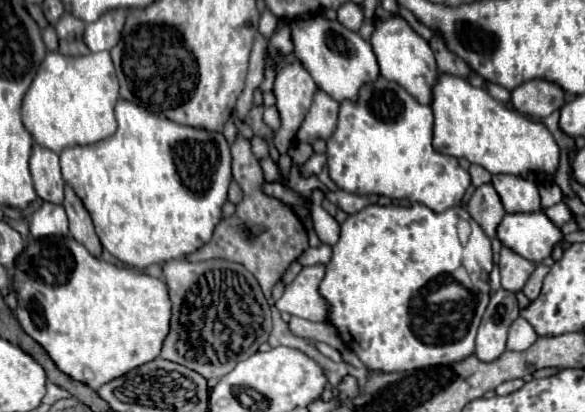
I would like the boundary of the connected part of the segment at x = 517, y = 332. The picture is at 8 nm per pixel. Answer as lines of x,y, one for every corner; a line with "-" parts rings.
517,317
517,319
511,323
511,327
509,327
507,349
511,349
511,351
525,351
525,349
529,349
535,341
537,341
537,333
533,331
533,327
531,327
525,319

